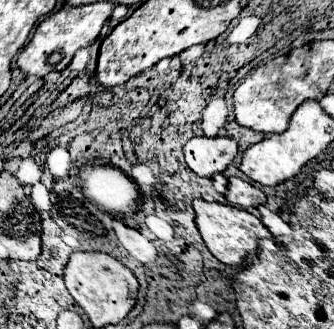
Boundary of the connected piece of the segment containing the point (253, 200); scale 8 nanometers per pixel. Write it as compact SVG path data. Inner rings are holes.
M230 178L228 180L228 190L226 190L226 200L234 206L242 206L242 208L248 208L248 206L260 206L260 204L266 204L266 196L264 192L242 180L242 178Z

